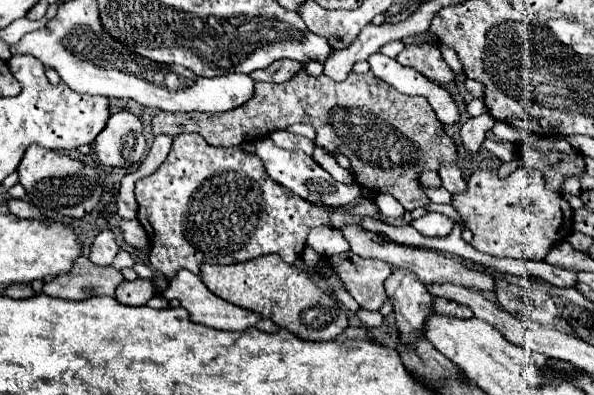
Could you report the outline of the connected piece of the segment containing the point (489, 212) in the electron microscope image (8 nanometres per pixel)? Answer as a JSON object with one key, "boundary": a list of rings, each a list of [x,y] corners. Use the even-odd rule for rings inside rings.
{"boundary":[[[491,165],[479,167],[469,177],[467,189],[453,195],[451,205],[463,225],[473,231],[471,245],[495,257],[543,261],[547,251],[567,239],[573,229],[573,209],[565,197],[547,191],[543,173],[531,167],[519,167],[505,179],[499,179]]]}

